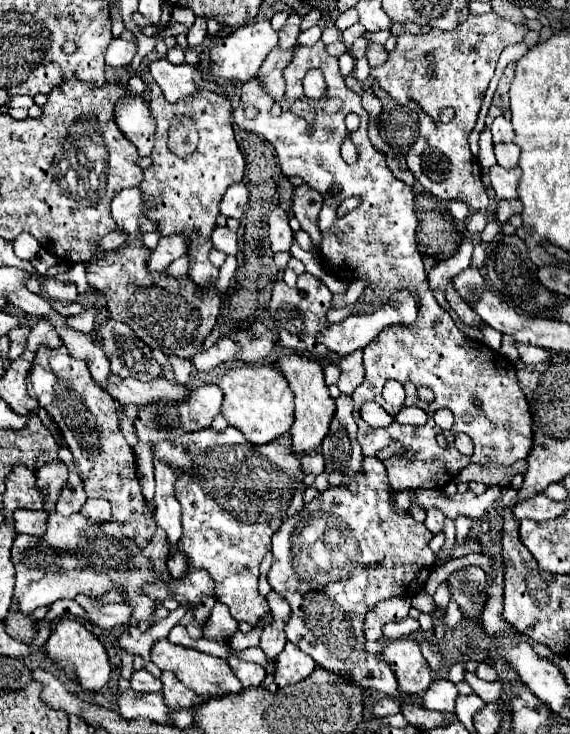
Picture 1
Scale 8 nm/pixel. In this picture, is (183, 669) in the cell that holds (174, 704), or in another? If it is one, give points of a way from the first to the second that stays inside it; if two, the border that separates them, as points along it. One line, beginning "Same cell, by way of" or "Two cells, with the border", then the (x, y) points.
Two cells, with the border (162, 671), (172, 672), (182, 685), (192, 690), (198, 697)

